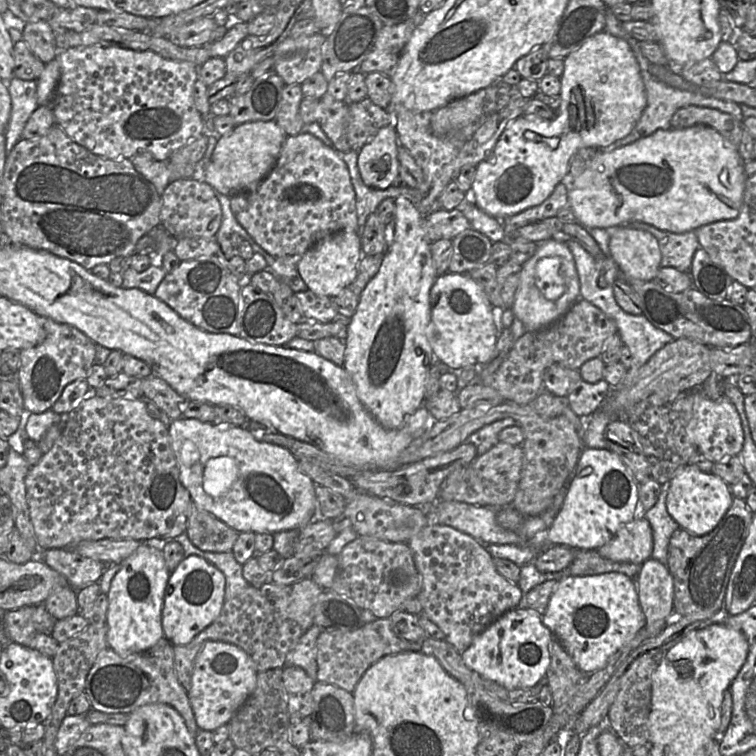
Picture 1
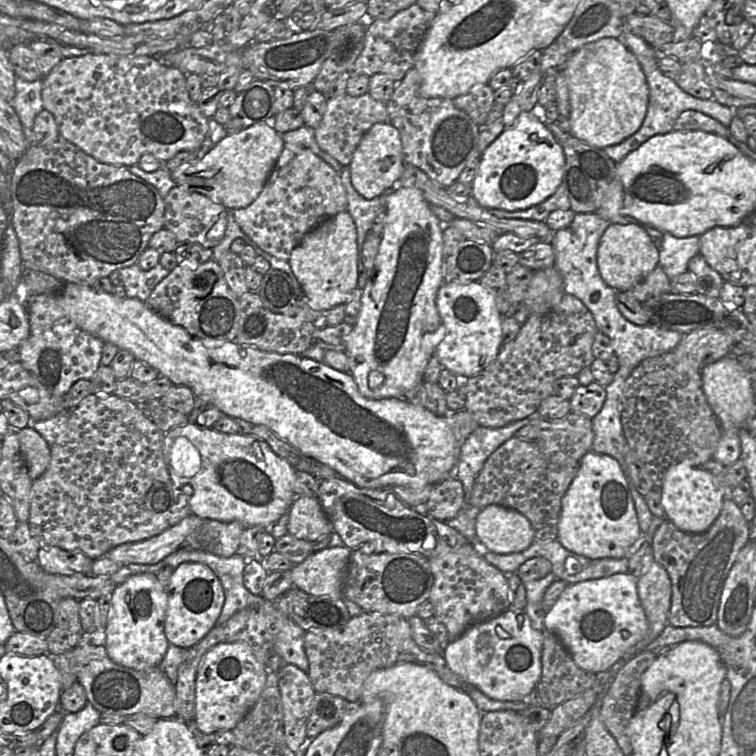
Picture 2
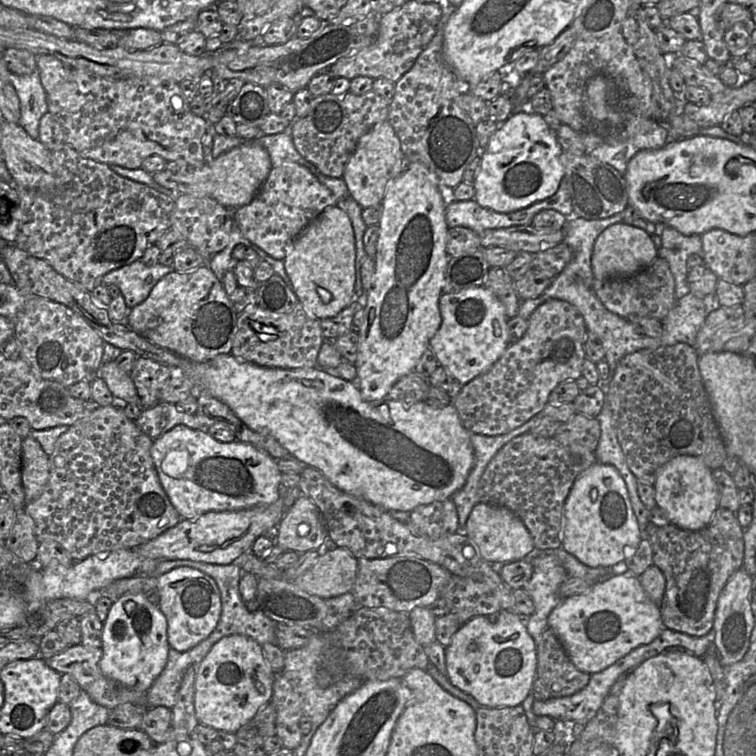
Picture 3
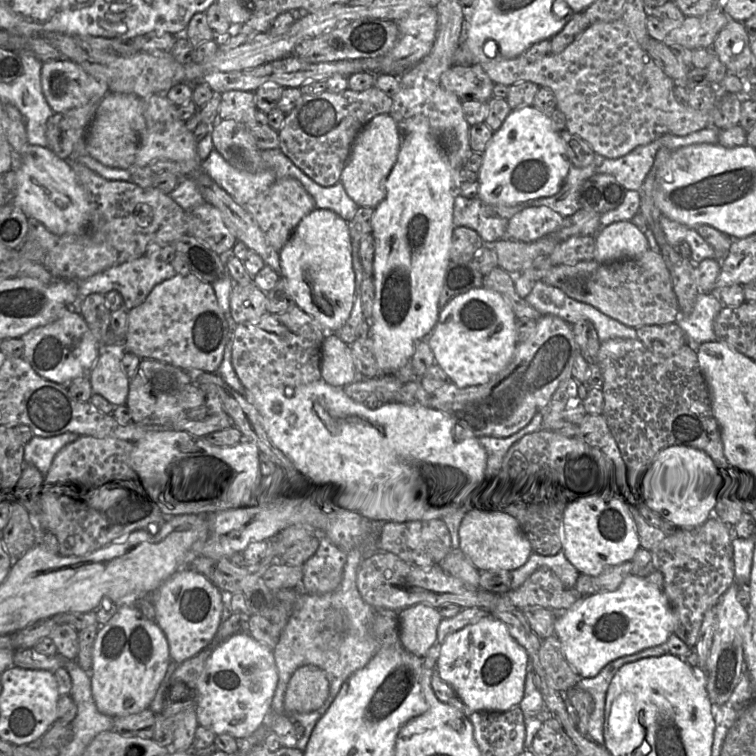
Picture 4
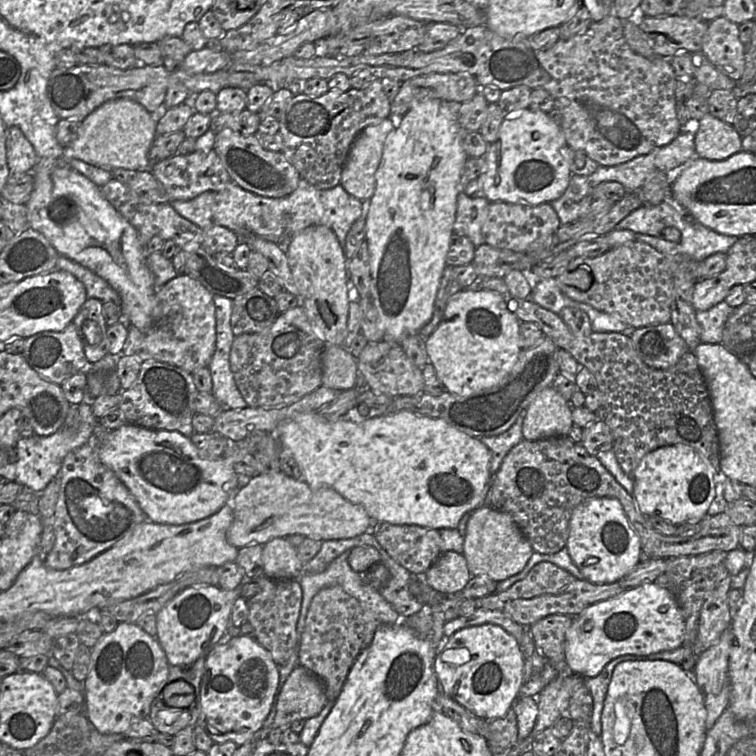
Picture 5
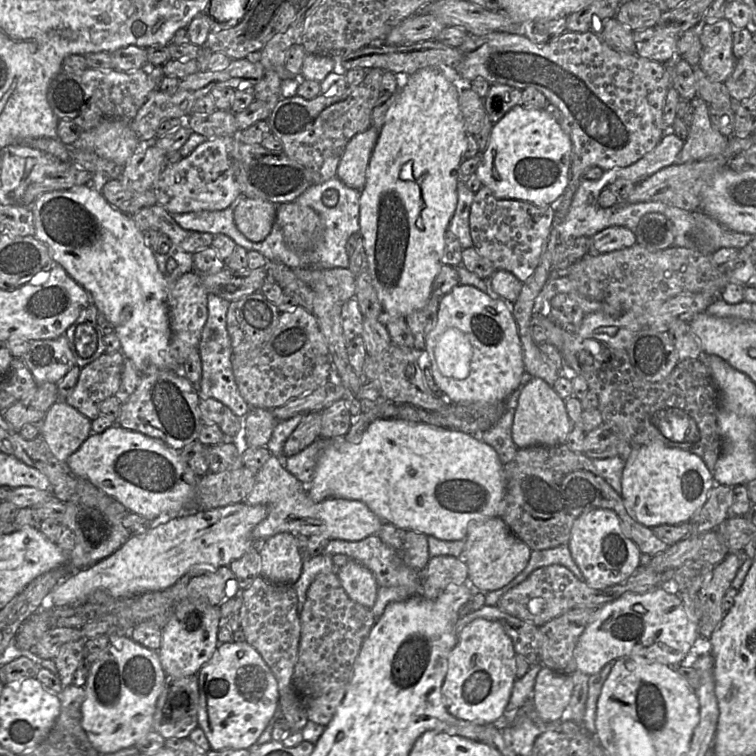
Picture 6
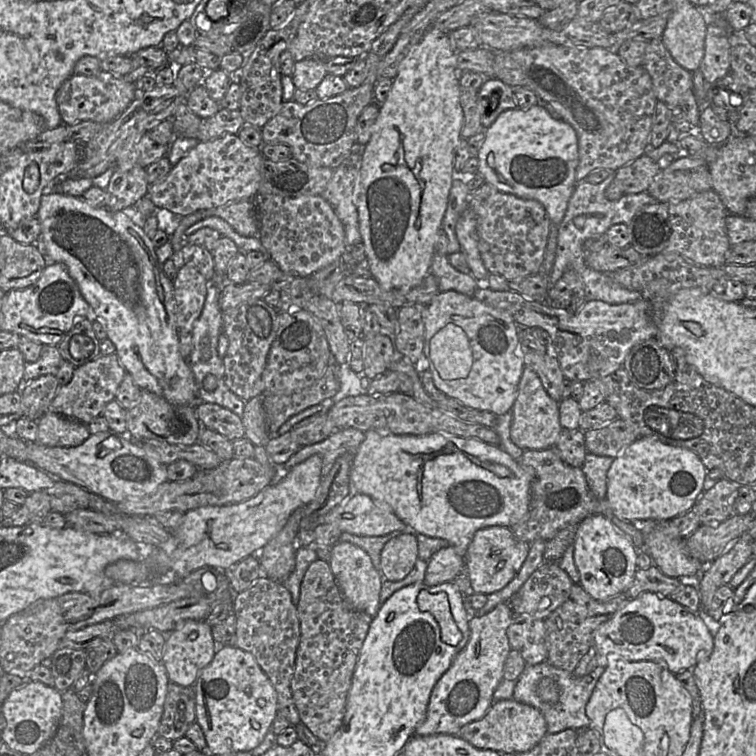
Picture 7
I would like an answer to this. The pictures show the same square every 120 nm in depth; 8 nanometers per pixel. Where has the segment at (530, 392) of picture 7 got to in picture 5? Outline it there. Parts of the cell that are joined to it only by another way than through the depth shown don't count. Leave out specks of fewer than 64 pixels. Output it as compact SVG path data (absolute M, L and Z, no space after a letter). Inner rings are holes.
M553 386L543 389L525 410L523 439L568 436L573 426L571 405Z

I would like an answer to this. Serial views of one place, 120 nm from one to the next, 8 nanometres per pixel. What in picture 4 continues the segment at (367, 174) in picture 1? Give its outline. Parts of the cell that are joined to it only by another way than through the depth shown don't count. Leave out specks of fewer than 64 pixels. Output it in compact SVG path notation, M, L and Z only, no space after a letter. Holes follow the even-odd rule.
M380 114L370 120L357 134L340 182L358 207L375 208L386 195L386 179L398 156L401 136L390 114Z

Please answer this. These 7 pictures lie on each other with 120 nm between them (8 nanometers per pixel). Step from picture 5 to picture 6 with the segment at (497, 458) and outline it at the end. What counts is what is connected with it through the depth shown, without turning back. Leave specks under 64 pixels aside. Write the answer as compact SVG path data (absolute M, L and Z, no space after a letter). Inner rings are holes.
M506 409L491 428L481 434L471 434L491 446L504 466L513 460L518 450L512 439L514 413L515 409Z

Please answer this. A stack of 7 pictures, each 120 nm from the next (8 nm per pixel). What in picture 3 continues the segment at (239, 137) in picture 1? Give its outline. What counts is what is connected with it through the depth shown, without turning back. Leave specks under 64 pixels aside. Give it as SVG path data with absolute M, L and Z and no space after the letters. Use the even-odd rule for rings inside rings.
M249 141L237 146L216 159L206 162L198 169L188 169L183 173L162 170L152 174L154 181L181 194L209 197L220 205L235 210L249 204L267 179L272 169L268 151L261 145Z

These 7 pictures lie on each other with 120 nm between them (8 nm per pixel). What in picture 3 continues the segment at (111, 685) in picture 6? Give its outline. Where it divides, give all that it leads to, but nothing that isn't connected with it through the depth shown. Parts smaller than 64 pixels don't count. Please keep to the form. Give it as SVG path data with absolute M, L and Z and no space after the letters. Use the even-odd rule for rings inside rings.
M125 594L112 604L103 623L101 642L101 672L129 689L146 693L167 663L170 646L166 617L145 594Z

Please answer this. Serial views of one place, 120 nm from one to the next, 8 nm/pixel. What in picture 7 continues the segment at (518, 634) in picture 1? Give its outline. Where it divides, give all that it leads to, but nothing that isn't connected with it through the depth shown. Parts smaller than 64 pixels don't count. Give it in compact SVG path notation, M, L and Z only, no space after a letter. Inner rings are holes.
M500 603L484 616L469 620L469 640L433 687L426 716L414 735L456 735L464 725L487 713L493 704L493 693L503 680L504 663L511 650L507 629L514 616L508 603Z

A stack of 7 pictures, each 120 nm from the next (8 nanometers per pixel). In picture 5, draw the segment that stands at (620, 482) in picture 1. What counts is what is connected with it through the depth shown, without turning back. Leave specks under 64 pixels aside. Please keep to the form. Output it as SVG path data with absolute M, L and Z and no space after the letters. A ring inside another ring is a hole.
M610 497L587 499L573 510L566 548L571 560L584 575L584 580L594 584L610 584L622 579L640 563L639 555L642 551L639 535L629 523L621 503Z

